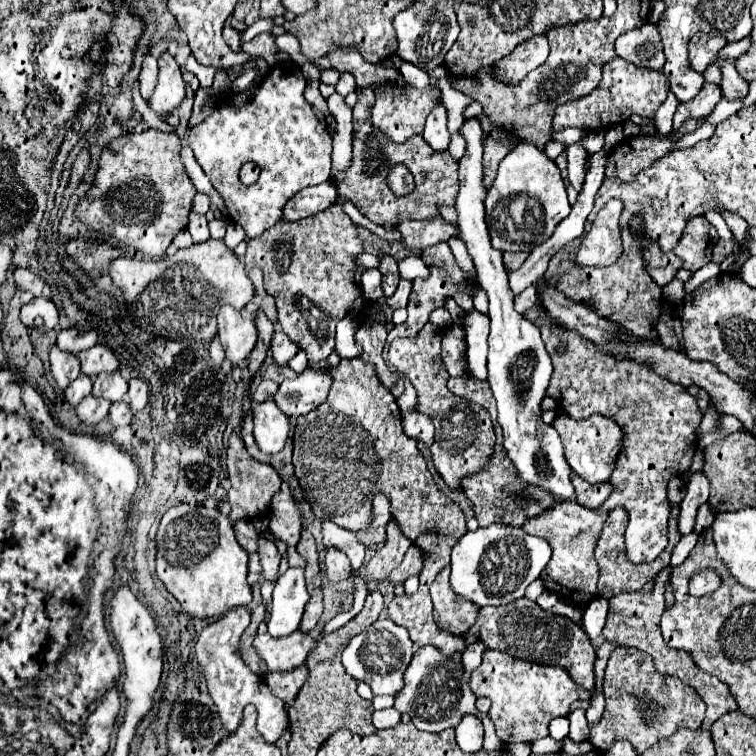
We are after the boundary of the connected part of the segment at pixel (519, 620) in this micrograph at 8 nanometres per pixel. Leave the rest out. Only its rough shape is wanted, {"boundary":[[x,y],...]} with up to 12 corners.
{"boundary":[[521,597],[481,607],[489,649],[567,669],[595,689],[595,647],[583,627]]}

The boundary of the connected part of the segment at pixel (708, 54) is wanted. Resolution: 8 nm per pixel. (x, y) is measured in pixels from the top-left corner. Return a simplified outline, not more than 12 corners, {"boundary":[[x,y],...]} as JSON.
{"boundary":[[709,33],[689,41],[689,63],[703,73],[727,41]]}

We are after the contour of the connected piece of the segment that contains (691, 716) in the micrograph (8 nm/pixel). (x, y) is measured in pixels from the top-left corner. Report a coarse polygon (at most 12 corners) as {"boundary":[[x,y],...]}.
{"boundary":[[631,647],[609,655],[605,711],[589,727],[601,751],[639,753],[681,727],[699,729],[693,687]]}

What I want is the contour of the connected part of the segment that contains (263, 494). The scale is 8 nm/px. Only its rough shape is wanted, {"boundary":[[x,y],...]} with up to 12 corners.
{"boundary":[[229,439],[231,519],[267,517],[281,477]]}

